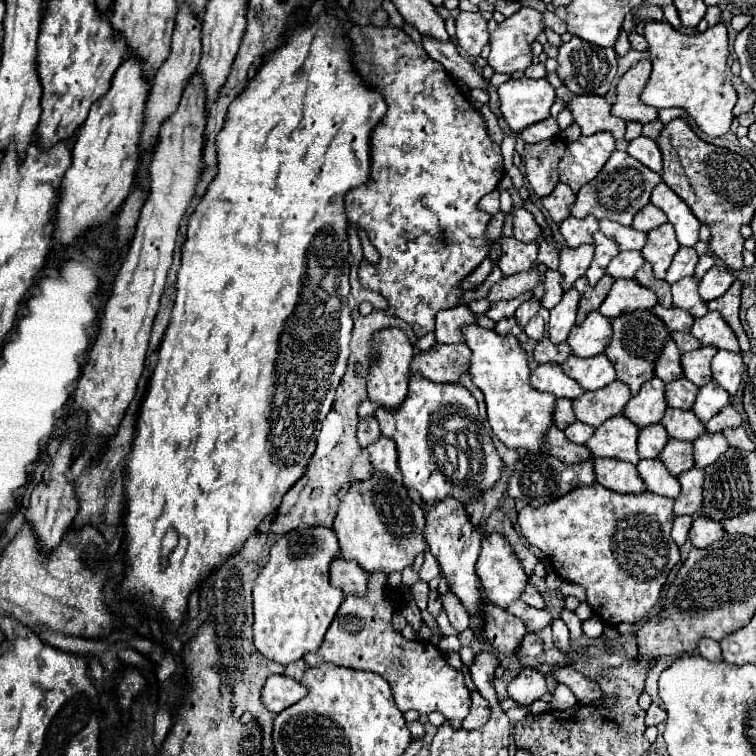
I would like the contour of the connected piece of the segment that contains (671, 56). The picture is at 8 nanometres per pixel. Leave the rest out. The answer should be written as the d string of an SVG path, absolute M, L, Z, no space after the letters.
M648 21L644 27L644 37L648 41L652 73L644 91L640 93L642 103L656 109L680 107L708 137L726 135L732 125L732 109L736 105L736 91L732 87L728 67L730 51L726 25L716 23L704 33L684 35L666 21Z

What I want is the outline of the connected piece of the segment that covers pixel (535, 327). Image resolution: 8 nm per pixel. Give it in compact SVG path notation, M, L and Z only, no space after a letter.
M534 315L534 319L530 319L530 323L526 323L524 333L526 333L530 339L540 341L540 339L544 337L544 321L542 321L542 317L540 317L540 315Z

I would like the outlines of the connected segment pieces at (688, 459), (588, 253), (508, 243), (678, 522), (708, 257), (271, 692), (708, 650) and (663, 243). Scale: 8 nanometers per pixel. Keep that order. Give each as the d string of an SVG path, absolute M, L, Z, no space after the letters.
M670 439L666 443L666 447L662 449L662 453L660 453L660 461L666 465L670 475L678 477L680 473L684 473L684 471L694 467L694 461L692 461L692 443Z
M582 245L578 249L572 247L564 247L560 251L560 273L562 273L562 291L568 291L576 279L580 279L594 255L594 247L592 245Z
M502 239L500 269L504 275L514 275L518 271L528 271L538 257L538 243L518 243L518 239Z
M684 515L684 517L676 517L674 519L674 529L672 529L672 539L676 541L678 547L684 545L684 541L688 539L688 531L692 527L692 517Z
M704 254L699 257L698 264L695 268L695 277L698 280L701 280L704 274L712 267L714 266L716 261L716 258L712 256L711 254Z
M270 675L262 687L262 703L270 713L280 713L300 701L308 689L286 675Z
M702 639L702 643L698 643L698 653L700 653L702 657L706 657L708 661L714 661L714 663L722 661L720 645L718 645L716 641L712 641L712 639Z
M670 223L660 225L658 229L648 231L648 241L642 247L642 257L652 263L654 269L654 277L664 279L674 253L680 249L676 235L674 235L674 227L670 227Z

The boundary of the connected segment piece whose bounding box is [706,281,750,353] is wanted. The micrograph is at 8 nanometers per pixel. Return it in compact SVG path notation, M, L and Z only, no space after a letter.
M734 281L732 287L720 297L720 299L714 299L714 301L708 301L706 307L710 311L718 311L726 323L730 325L730 329L734 331L734 335L738 337L738 343L740 343L740 349L742 353L746 353L750 349L750 341L746 337L746 331L744 327L740 325L740 319L738 319L738 309L740 309L740 289L742 289L742 283L740 281Z

